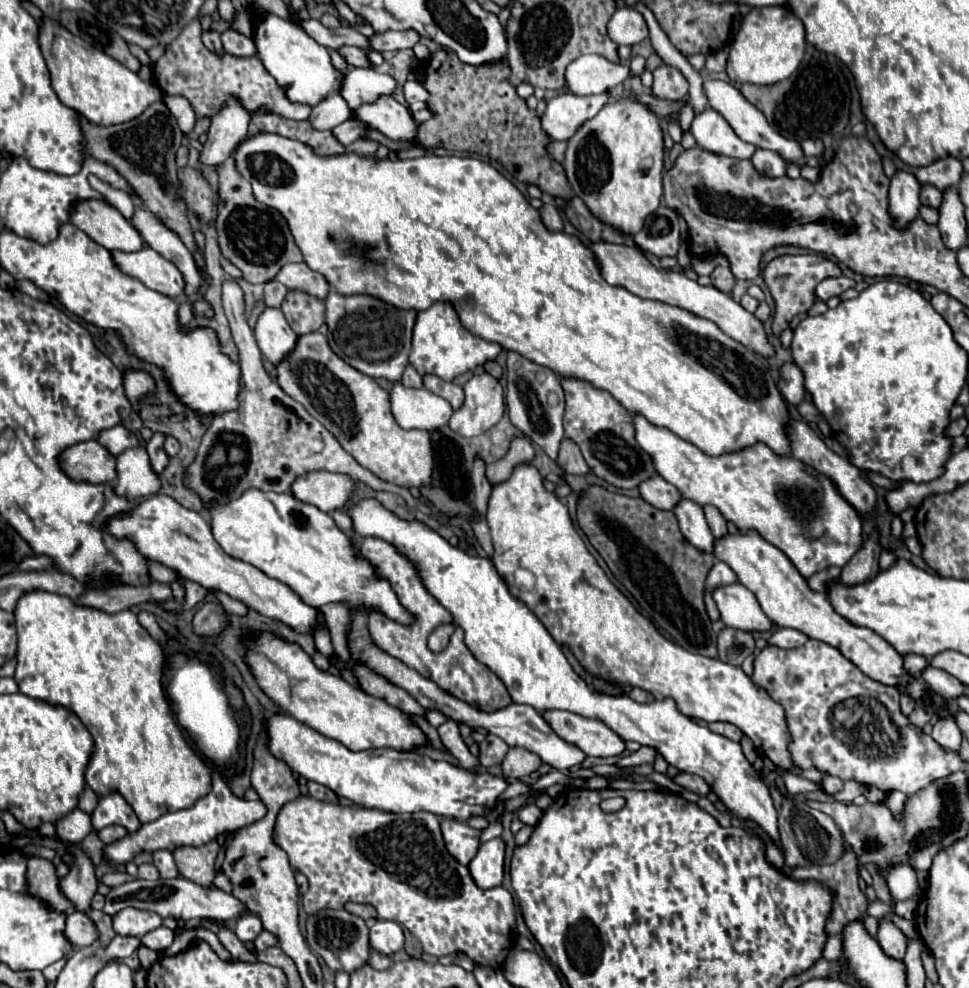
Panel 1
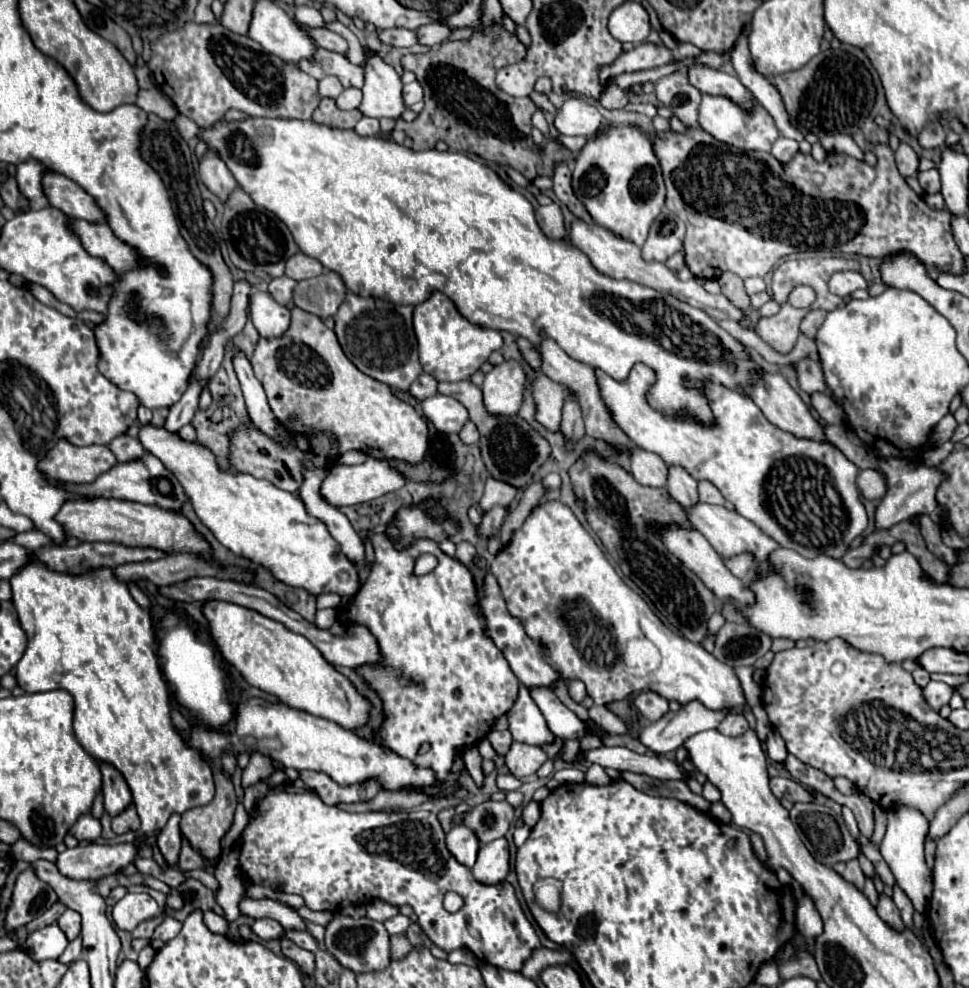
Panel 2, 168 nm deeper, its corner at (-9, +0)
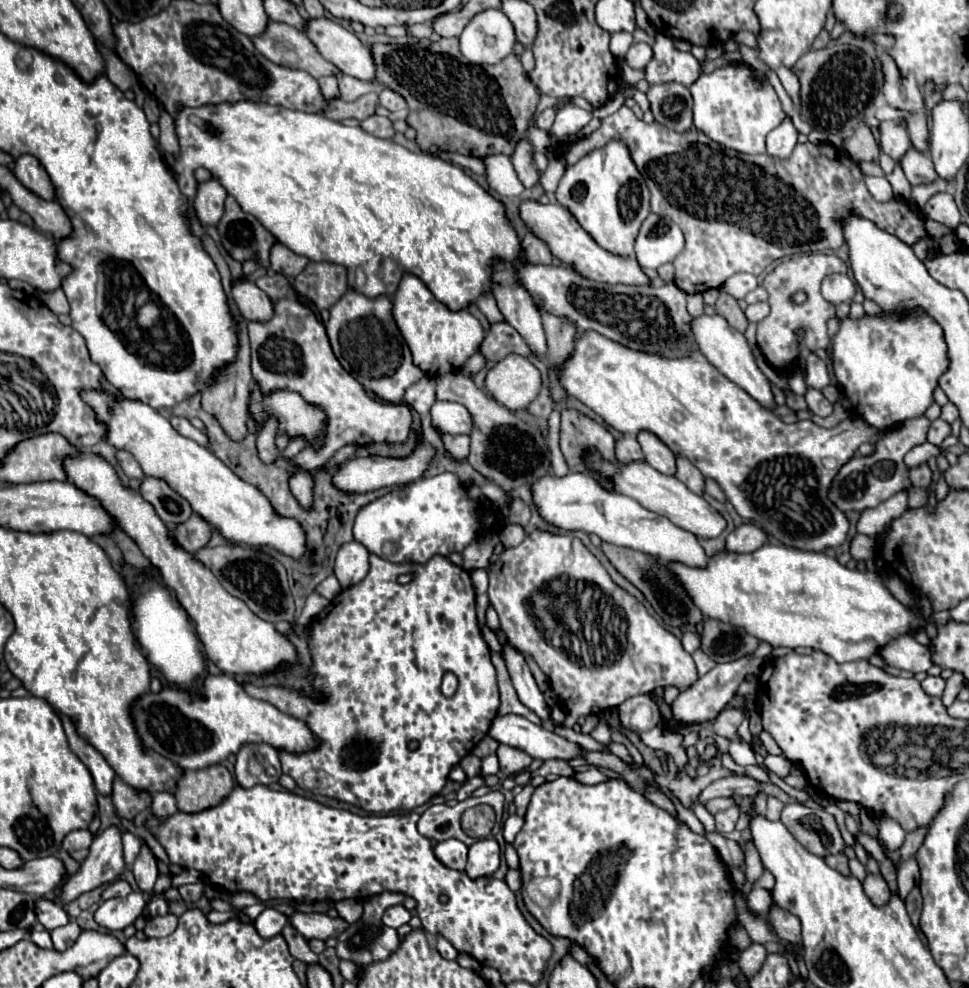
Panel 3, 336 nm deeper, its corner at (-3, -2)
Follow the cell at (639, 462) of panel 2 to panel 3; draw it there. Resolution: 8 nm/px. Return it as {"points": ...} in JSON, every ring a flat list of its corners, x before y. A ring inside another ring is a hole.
{"points":[[624,436,616,442,616,458,622,464,630,462,644,462,644,452,640,452,640,444,634,436]]}

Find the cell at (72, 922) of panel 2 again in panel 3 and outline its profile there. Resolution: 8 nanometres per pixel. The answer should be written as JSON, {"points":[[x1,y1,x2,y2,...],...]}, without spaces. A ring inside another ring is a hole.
{"points":[[46,898,36,900,36,916,38,916,38,922,48,932,52,932,54,928,60,928,60,926,64,926,64,924,70,922,68,912,62,906,58,906,58,904,54,904,54,902,46,900]]}

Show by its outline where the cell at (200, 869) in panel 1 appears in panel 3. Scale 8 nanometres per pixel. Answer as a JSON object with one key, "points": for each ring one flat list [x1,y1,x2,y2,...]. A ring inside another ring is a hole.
{"points":[[222,764,202,770,186,770,178,782,176,806,184,814,204,812,222,804,234,790,234,778]]}

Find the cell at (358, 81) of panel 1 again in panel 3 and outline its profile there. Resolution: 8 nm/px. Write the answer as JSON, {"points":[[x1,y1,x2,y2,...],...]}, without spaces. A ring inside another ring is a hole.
{"points":[[270,20,266,32,252,42,274,64,294,70,306,70,316,80,340,74,334,64,328,64,328,60,324,60,324,56,320,56,320,52,312,48,312,40,308,40,308,36,288,24]]}

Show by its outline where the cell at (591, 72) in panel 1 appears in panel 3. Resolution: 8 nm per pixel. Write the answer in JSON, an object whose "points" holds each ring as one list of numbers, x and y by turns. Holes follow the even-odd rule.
{"points":[[646,42,632,44,628,54,626,54,626,64,630,68,636,68,636,70,644,70,650,60,652,60,652,46]]}

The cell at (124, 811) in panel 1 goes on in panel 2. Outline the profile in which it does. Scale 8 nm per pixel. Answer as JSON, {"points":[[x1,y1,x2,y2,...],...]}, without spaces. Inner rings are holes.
{"points":[[100,762,100,770,102,770,104,808,110,816,118,816,132,802,130,788,128,788,124,776,112,764]]}

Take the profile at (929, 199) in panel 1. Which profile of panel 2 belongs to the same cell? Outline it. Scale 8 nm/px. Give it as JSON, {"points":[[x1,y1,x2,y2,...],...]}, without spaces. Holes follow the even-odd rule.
{"points":[[936,168,926,170,926,172,918,172,918,182,920,182,920,186,922,186,922,190,926,194,940,192,940,178,938,178,938,170]]}

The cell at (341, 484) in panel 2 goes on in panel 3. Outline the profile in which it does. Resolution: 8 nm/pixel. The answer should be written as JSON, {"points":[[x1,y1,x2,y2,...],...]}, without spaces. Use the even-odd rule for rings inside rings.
{"points":[[422,442,414,450,414,454,408,458,382,458,382,456,354,458,354,460,344,462,340,468,336,468,336,472,332,474,332,484,336,484,336,488,344,488,344,492,352,492,352,494,364,494,364,492,372,492,378,488,390,488,390,486,404,486,404,484,418,480,424,474,432,456,434,456,434,448]]}

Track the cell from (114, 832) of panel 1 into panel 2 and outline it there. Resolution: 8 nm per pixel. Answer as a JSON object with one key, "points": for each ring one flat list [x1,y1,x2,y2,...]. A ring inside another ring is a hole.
{"points":[[130,804,126,810,122,810,118,816,112,818,112,830,116,834,124,834,128,830,140,830,140,818,136,814,134,804]]}

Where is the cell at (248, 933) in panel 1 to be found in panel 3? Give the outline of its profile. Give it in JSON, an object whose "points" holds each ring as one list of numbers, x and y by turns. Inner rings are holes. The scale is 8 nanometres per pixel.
{"points":[[266,908,256,920,254,926,262,938,274,938,282,932,282,928,288,924,288,918,272,908]]}

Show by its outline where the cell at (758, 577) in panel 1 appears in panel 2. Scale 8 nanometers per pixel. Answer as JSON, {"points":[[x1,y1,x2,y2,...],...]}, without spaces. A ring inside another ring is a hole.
{"points":[[696,502,694,506,684,508,684,512,688,514,688,520,694,526,694,530,698,530,722,558,730,558,740,552,752,552,756,556,758,572,764,574,770,570,766,560,768,560,770,550,778,548,778,542,774,542,770,536,762,534,762,530,758,530,758,526,754,526,754,522,742,518,738,512,732,512,724,506,714,506,714,504,706,504,706,502]]}

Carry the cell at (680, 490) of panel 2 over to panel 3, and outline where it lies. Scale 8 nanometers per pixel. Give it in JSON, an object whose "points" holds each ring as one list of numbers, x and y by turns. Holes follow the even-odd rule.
{"points":[[640,432,638,434,638,442,644,450,646,462,656,468,658,472,664,472,666,476,674,476,676,474,676,458,672,454,672,450,660,442,654,434,650,432]]}

